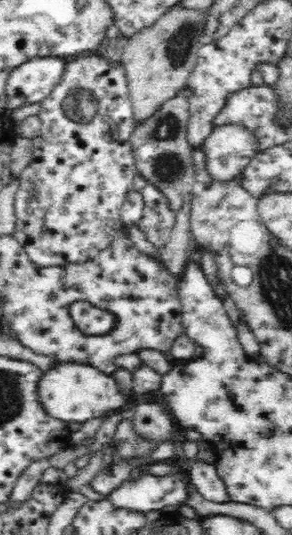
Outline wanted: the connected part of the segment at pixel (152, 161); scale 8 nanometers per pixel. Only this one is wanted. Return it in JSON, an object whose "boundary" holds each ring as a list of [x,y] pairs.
{"boundary":[[[185,91],[173,94],[162,103],[161,108],[151,118],[143,120],[136,126],[130,138],[138,174],[165,194],[171,210],[175,213],[175,224],[171,229],[169,242],[156,250],[160,254],[161,263],[178,281],[183,278],[185,266],[189,263],[186,249],[193,239],[190,229],[190,212],[195,169],[192,150],[186,137],[189,113],[188,94]]]}

